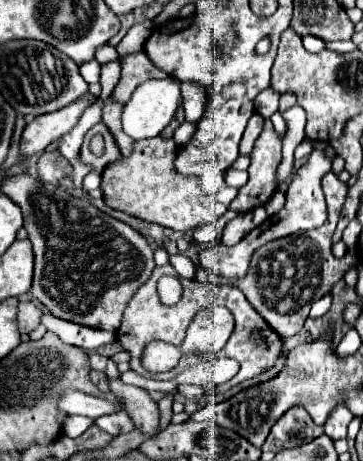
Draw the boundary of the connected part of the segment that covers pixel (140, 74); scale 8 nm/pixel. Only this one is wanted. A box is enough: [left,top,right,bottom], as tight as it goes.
[112,51,168,105]

